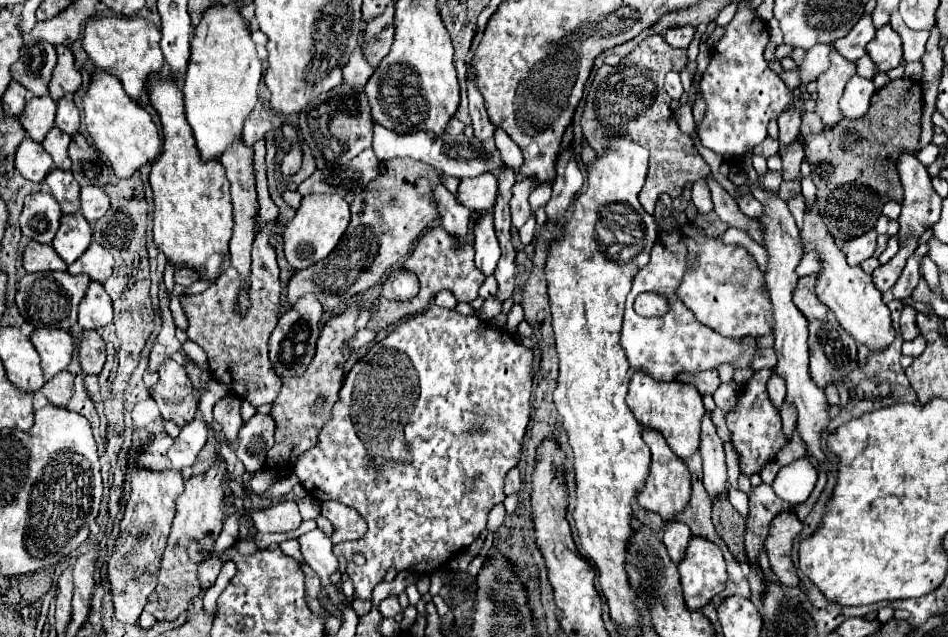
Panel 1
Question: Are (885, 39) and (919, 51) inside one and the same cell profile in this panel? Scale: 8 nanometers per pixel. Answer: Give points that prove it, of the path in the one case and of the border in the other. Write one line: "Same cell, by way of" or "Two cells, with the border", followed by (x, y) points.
Two cells, with the border (889, 24), (891, 24), (891, 27), (896, 31), (896, 34), (899, 34), (900, 38), (902, 39), (904, 60)

